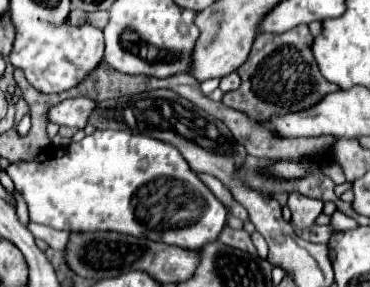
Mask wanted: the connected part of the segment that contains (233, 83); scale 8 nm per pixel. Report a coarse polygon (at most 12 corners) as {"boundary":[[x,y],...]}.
{"boundary":[[231,72],[221,78],[221,90],[237,90],[239,88],[239,74]]}

